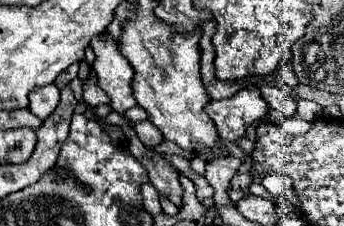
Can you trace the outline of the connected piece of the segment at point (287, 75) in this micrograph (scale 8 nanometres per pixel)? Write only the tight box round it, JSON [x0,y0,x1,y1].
[276,60,298,89]

